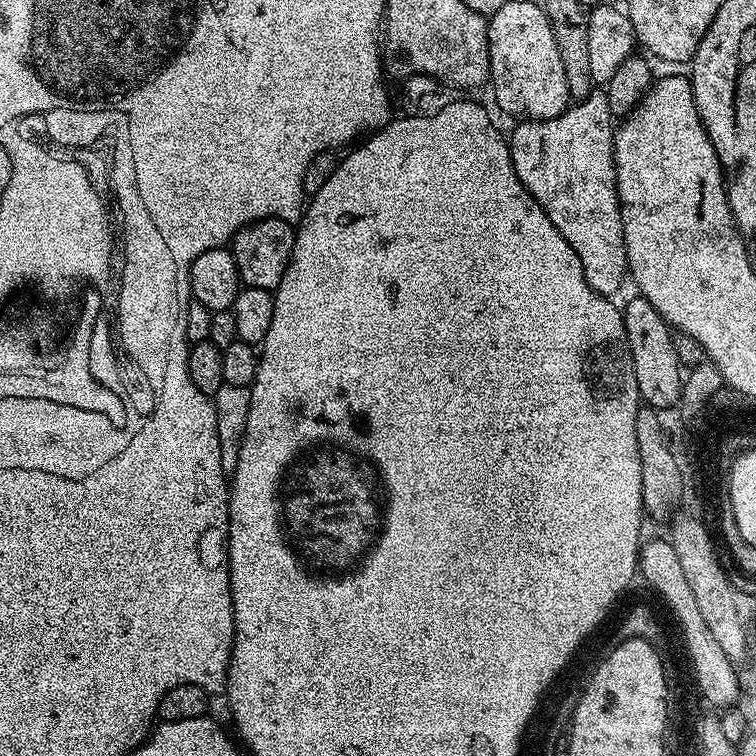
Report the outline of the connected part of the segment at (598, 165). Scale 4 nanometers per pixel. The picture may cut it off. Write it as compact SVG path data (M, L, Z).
M593 90L580 103L573 103L558 118L549 120L524 120L510 132L512 165L522 182L522 186L536 199L538 206L554 222L558 234L570 242L578 262L582 262L582 274L586 282L598 294L609 298L629 279L628 259L624 245L624 227L620 213L620 199L616 189L616 163L612 138L614 117L610 110L607 91Z

